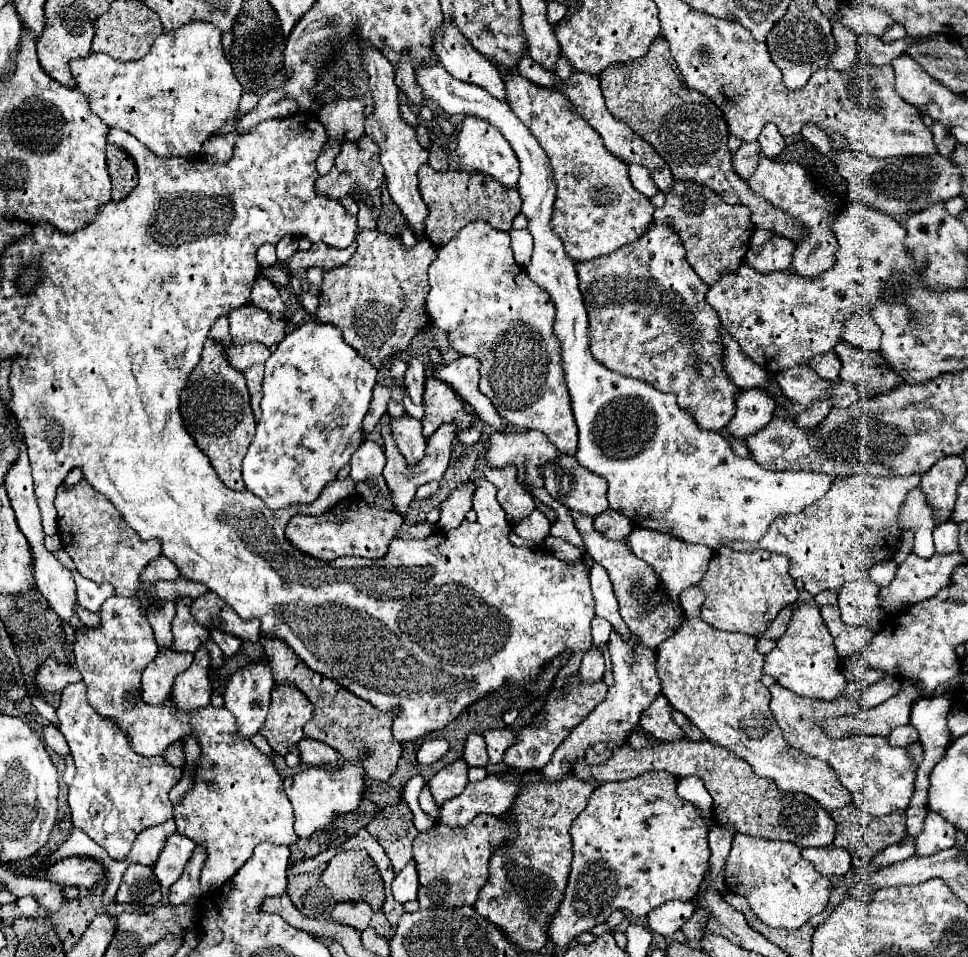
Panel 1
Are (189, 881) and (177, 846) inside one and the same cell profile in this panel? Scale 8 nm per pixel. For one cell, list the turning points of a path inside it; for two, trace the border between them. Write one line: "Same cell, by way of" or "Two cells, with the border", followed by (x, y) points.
Two cells, with the border (168, 892), (171, 885), (176, 883), (177, 879), (182, 875), (185, 865), (191, 858), (196, 846)

